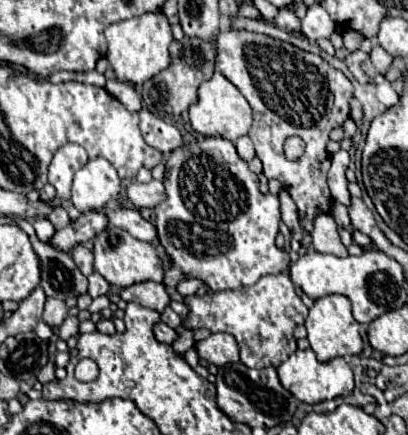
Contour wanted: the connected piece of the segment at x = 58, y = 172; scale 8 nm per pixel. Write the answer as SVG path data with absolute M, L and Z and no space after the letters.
M66 144L54 152L48 166L48 182L58 190L58 198L68 200L72 188L72 176L88 162L88 154L78 144Z

